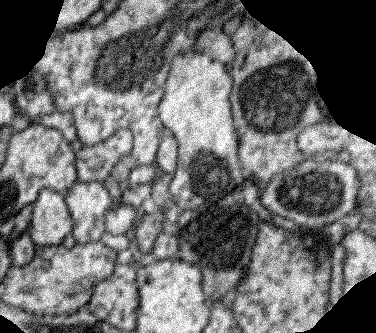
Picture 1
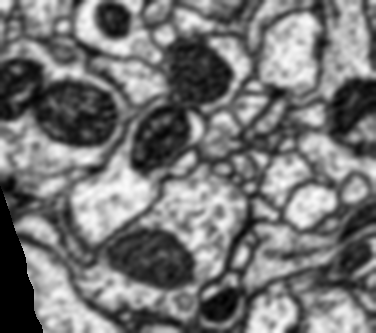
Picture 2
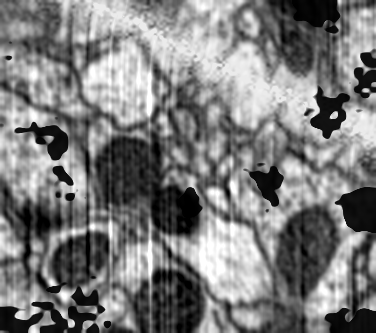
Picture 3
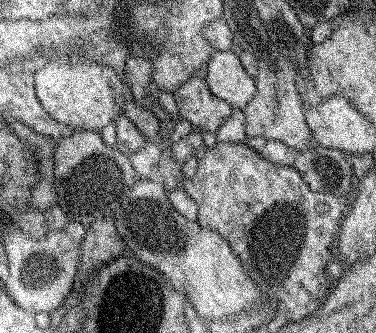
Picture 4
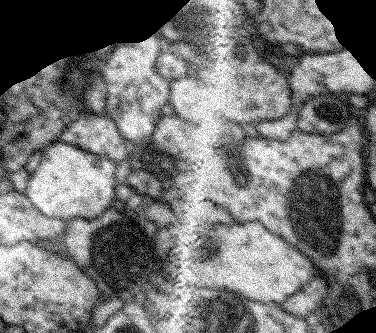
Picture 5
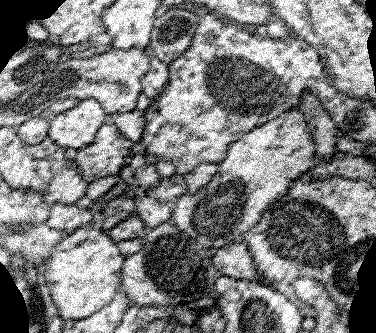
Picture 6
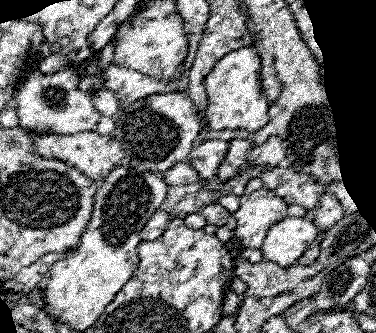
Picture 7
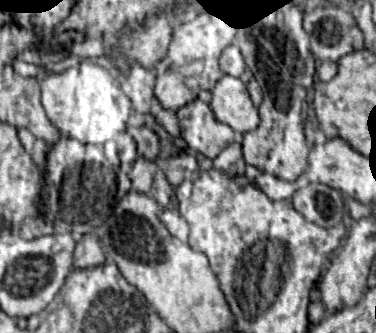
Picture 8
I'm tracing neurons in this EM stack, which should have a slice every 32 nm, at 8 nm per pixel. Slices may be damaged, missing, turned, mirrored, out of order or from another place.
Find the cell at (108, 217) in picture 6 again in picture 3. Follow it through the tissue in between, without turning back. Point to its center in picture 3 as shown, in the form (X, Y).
(186, 123)

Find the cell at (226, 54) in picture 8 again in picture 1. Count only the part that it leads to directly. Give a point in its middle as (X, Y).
(23, 251)

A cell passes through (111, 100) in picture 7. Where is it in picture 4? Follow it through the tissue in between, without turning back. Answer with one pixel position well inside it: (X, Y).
(58, 221)

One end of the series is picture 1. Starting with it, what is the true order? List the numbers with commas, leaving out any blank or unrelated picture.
1, 3, 5, 8, 6, 4, 2, 7

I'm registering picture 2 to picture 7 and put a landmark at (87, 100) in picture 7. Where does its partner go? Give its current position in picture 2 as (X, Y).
(144, 27)

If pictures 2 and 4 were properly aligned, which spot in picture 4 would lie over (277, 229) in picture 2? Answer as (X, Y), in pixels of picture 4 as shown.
(252, 113)

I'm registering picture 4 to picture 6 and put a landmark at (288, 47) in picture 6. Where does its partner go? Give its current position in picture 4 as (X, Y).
(317, 285)

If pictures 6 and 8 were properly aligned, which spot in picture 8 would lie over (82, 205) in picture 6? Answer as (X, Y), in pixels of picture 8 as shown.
(154, 104)

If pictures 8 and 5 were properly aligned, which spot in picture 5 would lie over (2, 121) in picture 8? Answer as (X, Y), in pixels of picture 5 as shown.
(11, 243)

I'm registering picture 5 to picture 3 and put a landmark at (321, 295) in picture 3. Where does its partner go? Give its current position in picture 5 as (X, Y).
(352, 247)

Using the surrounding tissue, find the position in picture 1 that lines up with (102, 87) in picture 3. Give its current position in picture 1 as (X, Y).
(187, 314)

